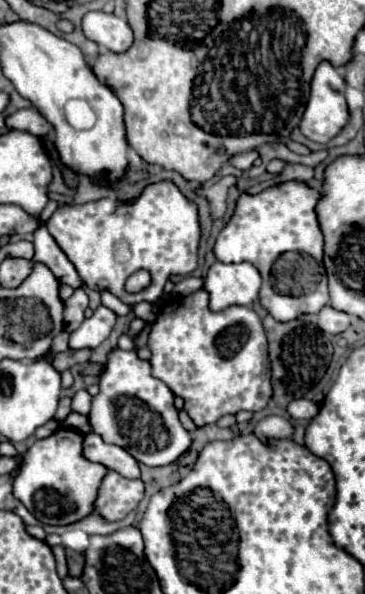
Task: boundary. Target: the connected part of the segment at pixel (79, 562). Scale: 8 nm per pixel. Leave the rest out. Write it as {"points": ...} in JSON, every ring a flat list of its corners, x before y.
{"points":[[67,548,67,564,69,564,69,574,71,576,81,576,83,566,85,566,85,556,81,552,75,552,75,550]]}

